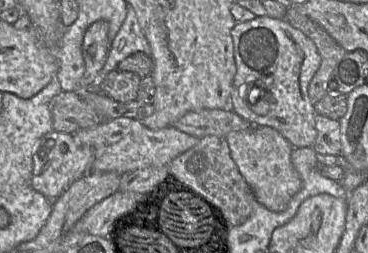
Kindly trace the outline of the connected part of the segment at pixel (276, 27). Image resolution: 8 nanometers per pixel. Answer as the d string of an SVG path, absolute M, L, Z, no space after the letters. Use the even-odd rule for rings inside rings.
M256 16L245 22L237 22L231 31L234 43L236 74L230 96L230 110L252 124L269 126L277 130L293 148L313 147L317 137L314 102L308 94L311 79L320 67L321 57L315 43L300 30L292 27L285 19ZM249 89L263 89L265 98L270 100L270 111L265 116L255 114L248 102Z

